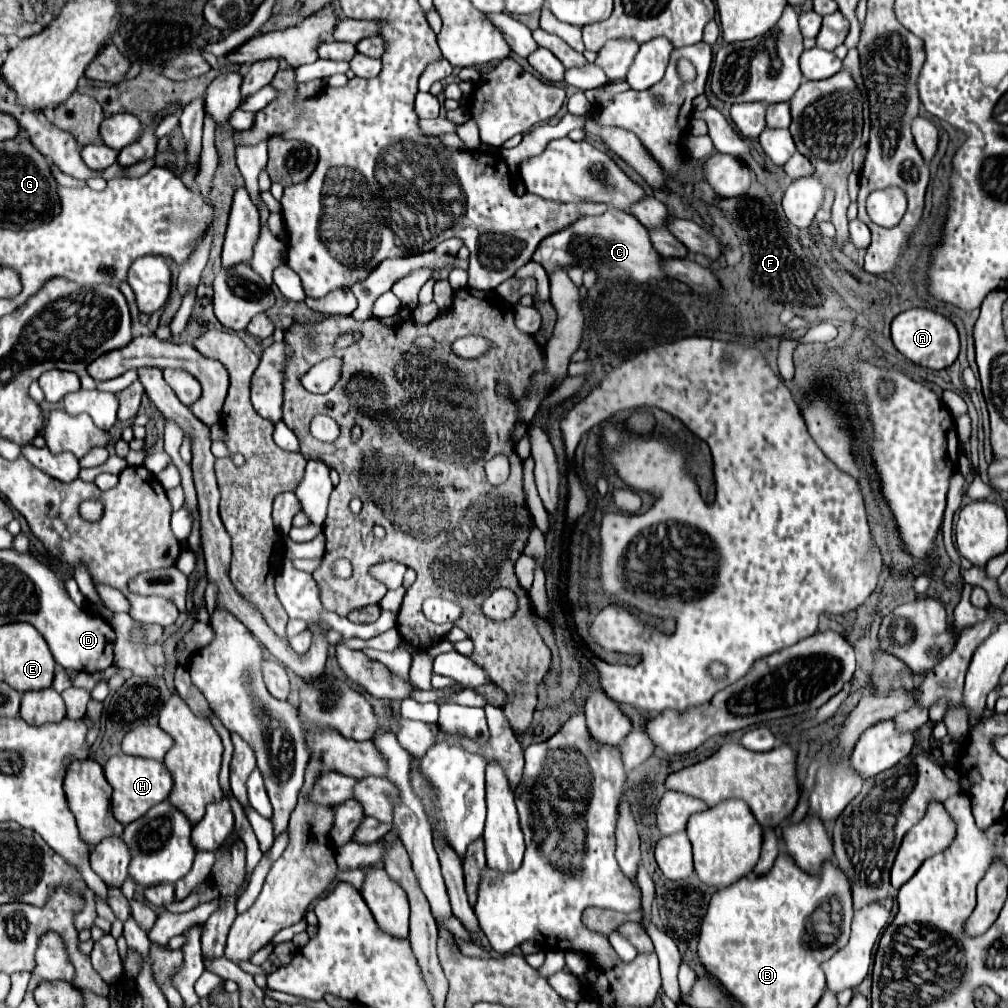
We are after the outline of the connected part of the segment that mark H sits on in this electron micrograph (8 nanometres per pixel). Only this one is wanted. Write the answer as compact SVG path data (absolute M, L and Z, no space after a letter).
M117 754L107 760L103 770L105 770L107 782L113 788L113 798L111 798L113 814L123 826L141 818L155 804L167 800L171 786L173 786L173 780L171 780L171 774L167 772L167 768L161 762L149 760L149 758L135 758L135 756L127 756L127 754Z

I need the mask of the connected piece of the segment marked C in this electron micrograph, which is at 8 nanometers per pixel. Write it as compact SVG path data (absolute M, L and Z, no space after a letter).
M609 208L601 216L583 216L565 230L547 236L537 246L533 260L539 262L547 270L547 274L555 272L557 268L567 270L571 266L579 266L585 272L593 270L595 274L599 274L599 278L619 276L631 278L635 282L667 280L667 276L663 276L663 268L659 268L659 260L663 258L655 252L647 236L647 228L639 224L639 220L629 212L617 208Z

